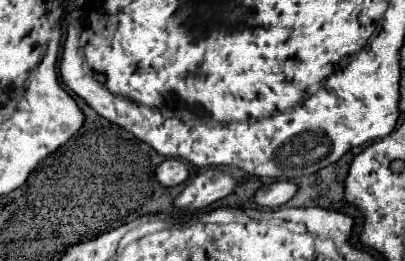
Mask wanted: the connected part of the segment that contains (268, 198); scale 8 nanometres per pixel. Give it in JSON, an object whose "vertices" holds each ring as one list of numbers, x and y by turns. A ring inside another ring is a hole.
{"vertices":[[274,181,274,183,268,183,268,185,262,185,252,201,258,205,258,207,280,207,284,203,288,203,296,193,296,185,290,183,290,181]]}

